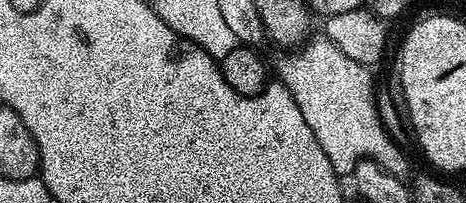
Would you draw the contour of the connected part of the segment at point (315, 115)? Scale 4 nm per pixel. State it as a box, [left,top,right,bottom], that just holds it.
[281,39,406,178]

